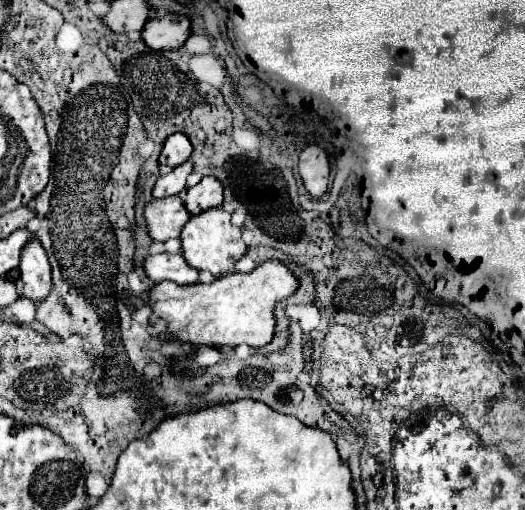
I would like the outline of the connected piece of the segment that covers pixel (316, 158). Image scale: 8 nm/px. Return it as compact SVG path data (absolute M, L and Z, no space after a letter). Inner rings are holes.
M307 146L299 156L299 174L311 196L323 196L329 186L329 156L321 146Z

